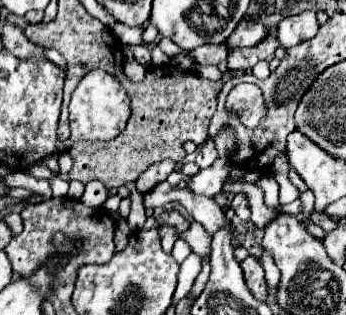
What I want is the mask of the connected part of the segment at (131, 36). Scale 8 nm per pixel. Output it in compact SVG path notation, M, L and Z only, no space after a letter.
M116 24L116 26L112 28L112 32L116 34L116 38L122 40L122 44L146 44L146 42L142 40L144 28L130 28L130 26L126 26L126 24Z

